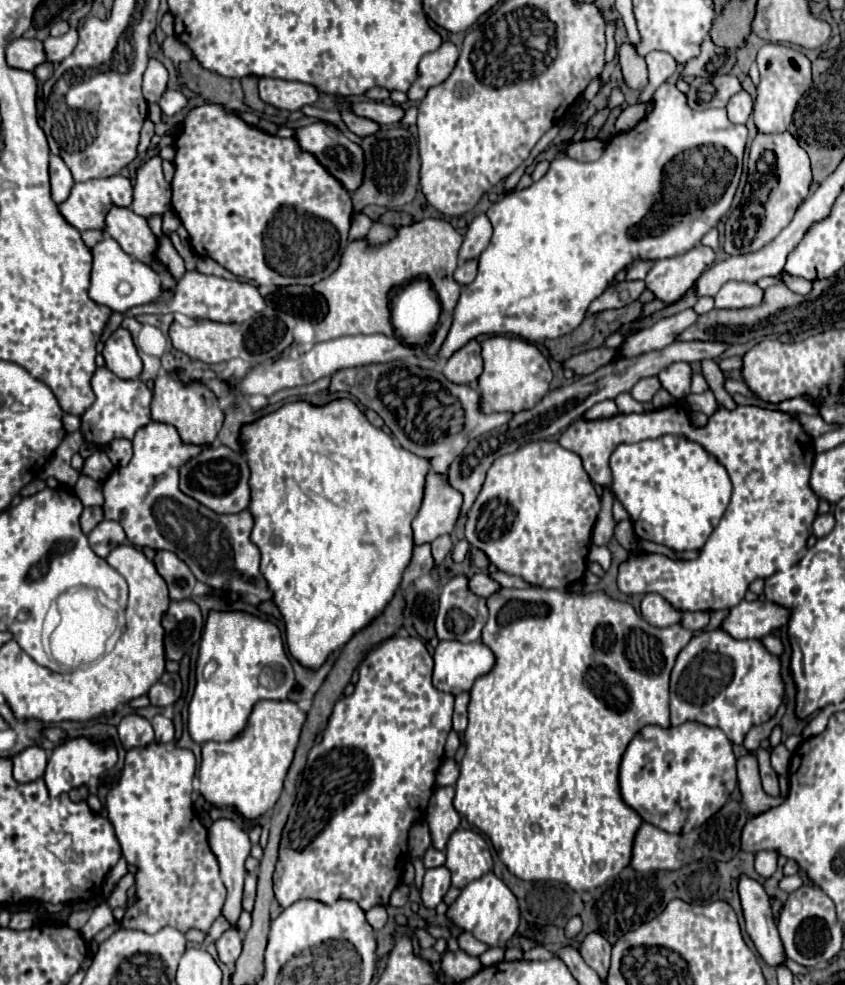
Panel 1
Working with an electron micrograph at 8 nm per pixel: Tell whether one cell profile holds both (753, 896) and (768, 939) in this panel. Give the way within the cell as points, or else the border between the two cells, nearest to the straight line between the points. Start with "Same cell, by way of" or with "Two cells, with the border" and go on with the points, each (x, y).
Same cell, by way of (767, 939)

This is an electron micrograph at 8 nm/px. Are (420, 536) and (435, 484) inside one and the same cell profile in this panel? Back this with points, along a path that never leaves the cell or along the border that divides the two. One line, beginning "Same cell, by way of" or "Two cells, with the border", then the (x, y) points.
Same cell, by way of (419, 531)

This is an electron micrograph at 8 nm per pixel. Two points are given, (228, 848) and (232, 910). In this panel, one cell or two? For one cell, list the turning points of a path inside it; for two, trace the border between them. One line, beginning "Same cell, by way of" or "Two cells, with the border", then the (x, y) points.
Same cell, by way of (238, 863), (234, 898)

